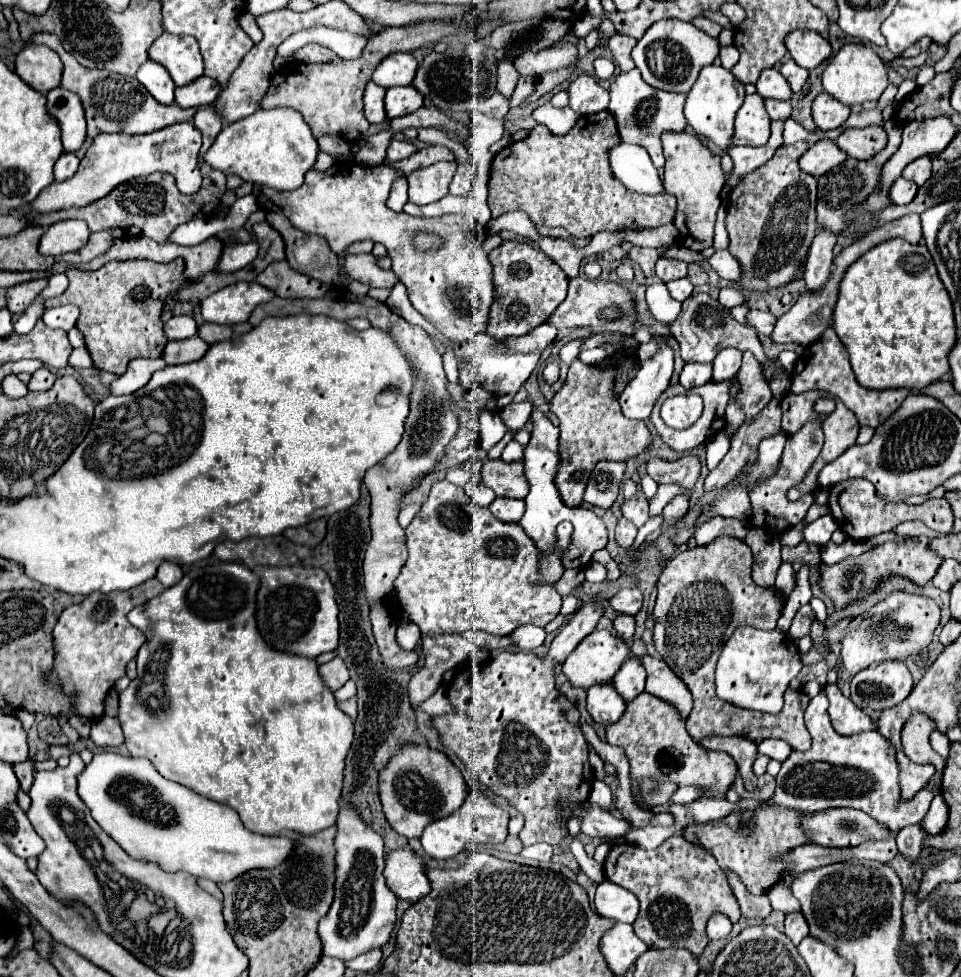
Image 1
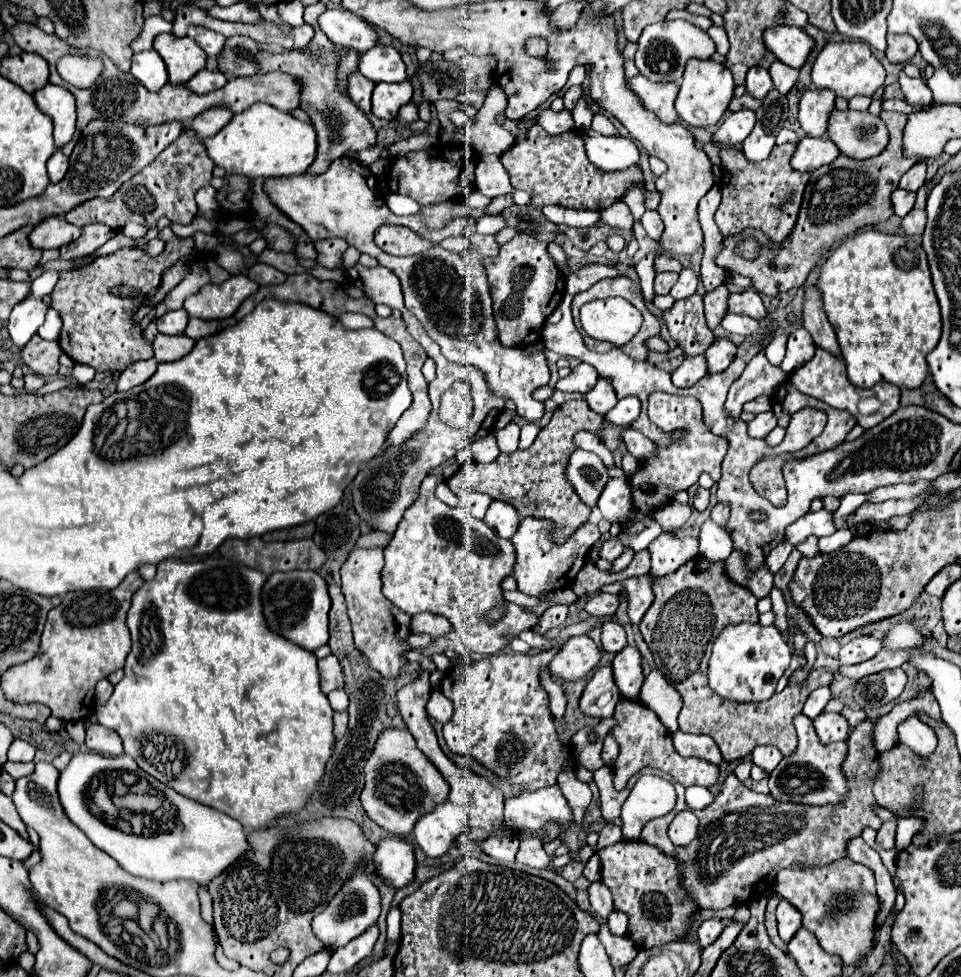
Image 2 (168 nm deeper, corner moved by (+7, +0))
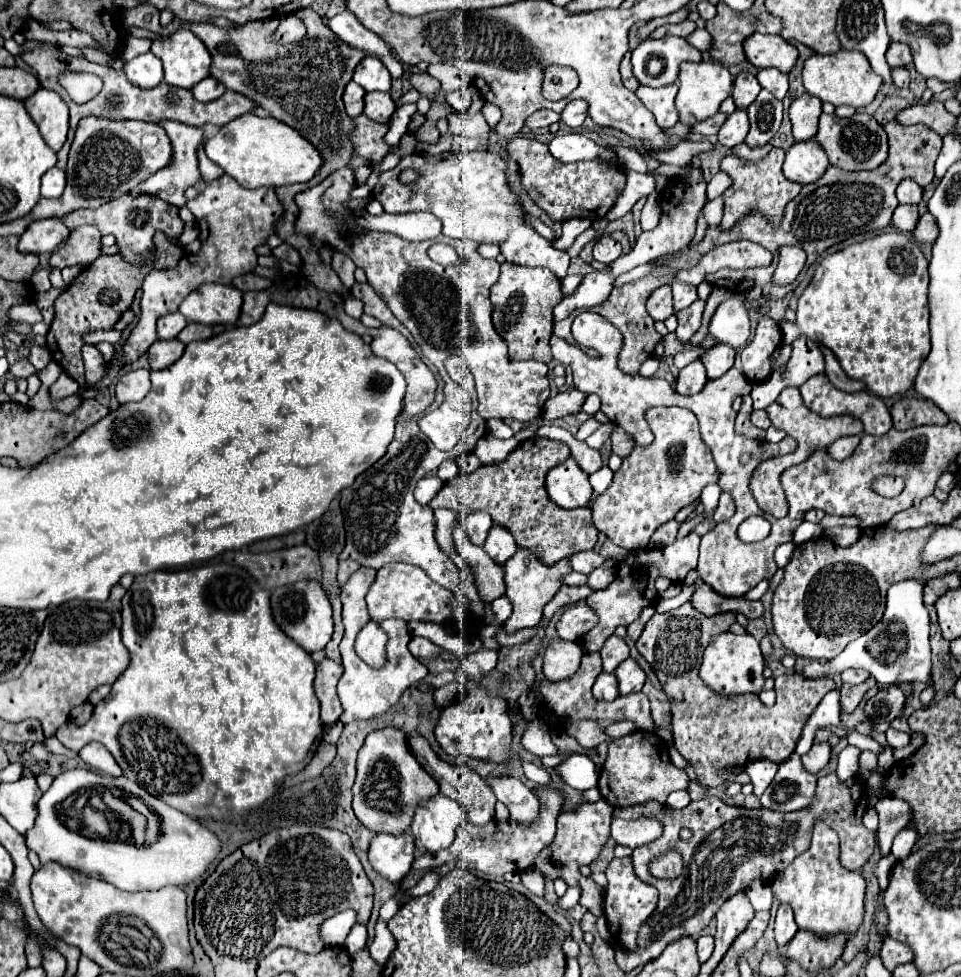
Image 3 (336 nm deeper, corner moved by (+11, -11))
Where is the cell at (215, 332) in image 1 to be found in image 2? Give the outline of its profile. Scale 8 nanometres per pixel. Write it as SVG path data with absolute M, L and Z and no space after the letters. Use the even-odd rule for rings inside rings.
M190 318L188 326L184 330L186 336L200 340L204 336L212 336L218 332L218 322L216 320L200 320L200 318Z

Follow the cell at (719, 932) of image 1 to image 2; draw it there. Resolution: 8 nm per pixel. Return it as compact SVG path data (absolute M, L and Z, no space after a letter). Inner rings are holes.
M710 918L710 920L702 922L700 928L698 928L698 942L700 942L700 946L702 948L710 946L720 936L722 930L724 930L724 924L718 918Z

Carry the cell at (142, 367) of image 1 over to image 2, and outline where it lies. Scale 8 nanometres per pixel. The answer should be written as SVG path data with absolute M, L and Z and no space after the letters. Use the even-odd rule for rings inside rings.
M154 358L150 360L144 360L144 362L134 362L130 364L118 378L118 392L126 392L134 386L140 386L144 384L154 372L156 372L156 366L158 362Z

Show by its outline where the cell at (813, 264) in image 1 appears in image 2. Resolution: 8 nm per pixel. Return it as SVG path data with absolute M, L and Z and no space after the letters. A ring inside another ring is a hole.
M816 286L806 288L802 316L804 316L804 328L812 334L816 346L824 348L826 352L830 352L836 358L842 358L836 334L834 334L828 318L822 312L822 300L820 300L820 292Z

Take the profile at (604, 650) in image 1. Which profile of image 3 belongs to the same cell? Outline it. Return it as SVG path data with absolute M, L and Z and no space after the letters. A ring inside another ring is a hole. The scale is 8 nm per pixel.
M554 639L544 653L544 675L548 681L564 681L580 669L582 647L572 641Z

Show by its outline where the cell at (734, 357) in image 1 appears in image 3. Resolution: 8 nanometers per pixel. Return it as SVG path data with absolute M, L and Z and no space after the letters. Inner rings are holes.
M714 345L712 349L704 351L700 361L706 367L708 379L718 379L722 377L732 365L734 365L734 349L728 345Z

